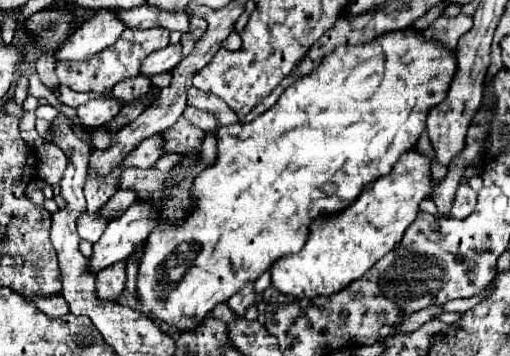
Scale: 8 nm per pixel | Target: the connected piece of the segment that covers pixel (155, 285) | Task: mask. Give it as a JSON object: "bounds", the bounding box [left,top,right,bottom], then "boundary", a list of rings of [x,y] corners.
{"bounds":[137,27,457,331],"boundary":[[[405,27],[397,29],[391,33],[379,35],[375,41],[363,43],[363,45],[353,45],[353,47],[337,47],[333,53],[325,55],[321,65],[313,69],[309,75],[303,75],[297,79],[293,85],[289,85],[283,95],[277,99],[277,103],[259,115],[257,119],[249,123],[235,123],[227,127],[217,129],[217,161],[213,167],[205,169],[193,185],[193,197],[195,197],[195,211],[185,217],[185,221],[179,227],[167,227],[161,225],[161,233],[151,231],[145,243],[145,253],[139,263],[139,281],[137,281],[137,299],[141,303],[141,313],[147,313],[155,323],[163,323],[165,327],[175,327],[181,331],[195,329],[199,323],[203,323],[205,315],[217,305],[227,301],[233,293],[237,293],[247,281],[255,281],[263,271],[267,271],[281,255],[287,253],[297,253],[301,251],[303,243],[307,241],[307,231],[309,225],[319,219],[319,215],[333,215],[335,211],[341,211],[343,207],[349,207],[359,193],[363,191],[365,185],[371,181],[379,179],[381,175],[389,173],[397,159],[417,147],[417,141],[421,133],[425,131],[425,121],[427,113],[431,107],[439,105],[451,87],[451,81],[457,71],[457,49],[449,49],[439,41],[431,41],[423,35],[421,29]]]}

